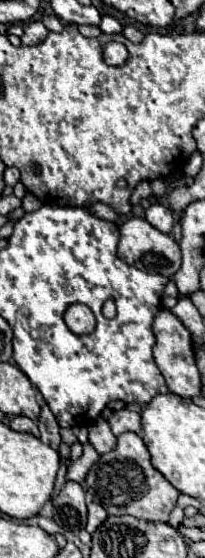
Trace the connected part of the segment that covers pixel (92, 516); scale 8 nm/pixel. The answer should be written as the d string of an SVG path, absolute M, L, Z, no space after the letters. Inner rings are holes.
M88 504L88 524L86 524L86 530L92 534L104 520L106 520L106 510L100 506L100 504Z

